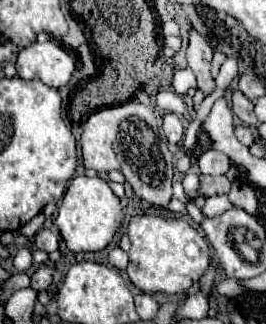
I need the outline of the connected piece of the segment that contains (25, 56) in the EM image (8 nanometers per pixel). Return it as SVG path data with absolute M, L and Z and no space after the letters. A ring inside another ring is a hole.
M36 42L24 48L16 60L18 76L24 80L40 80L50 88L60 88L70 82L74 60L56 42Z

